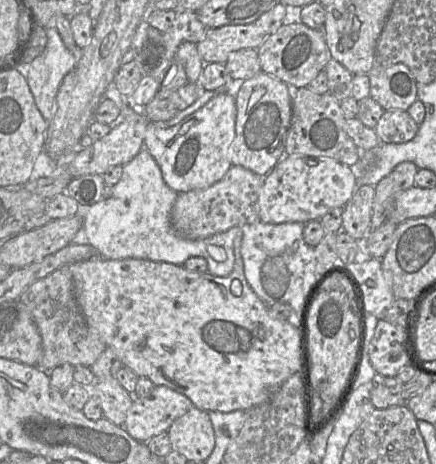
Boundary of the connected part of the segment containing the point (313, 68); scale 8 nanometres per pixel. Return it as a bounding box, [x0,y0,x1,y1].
[257,21,332,88]

